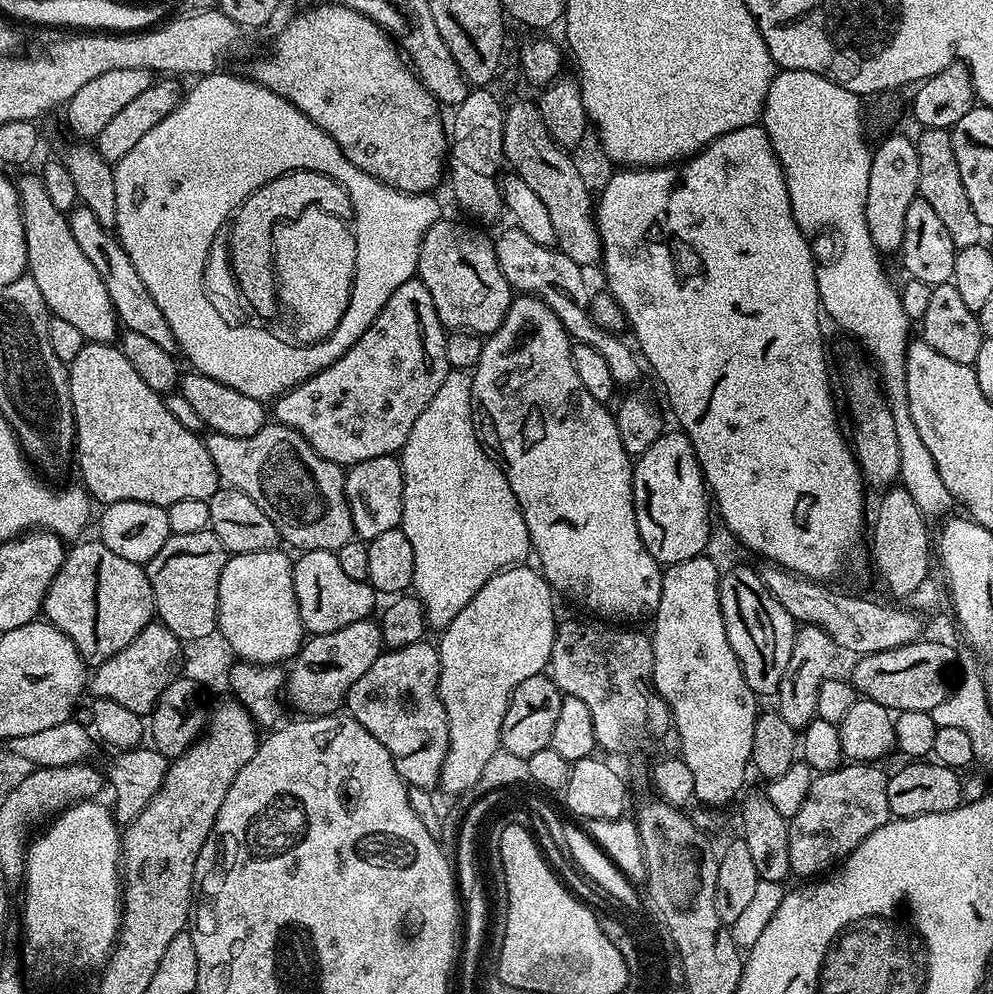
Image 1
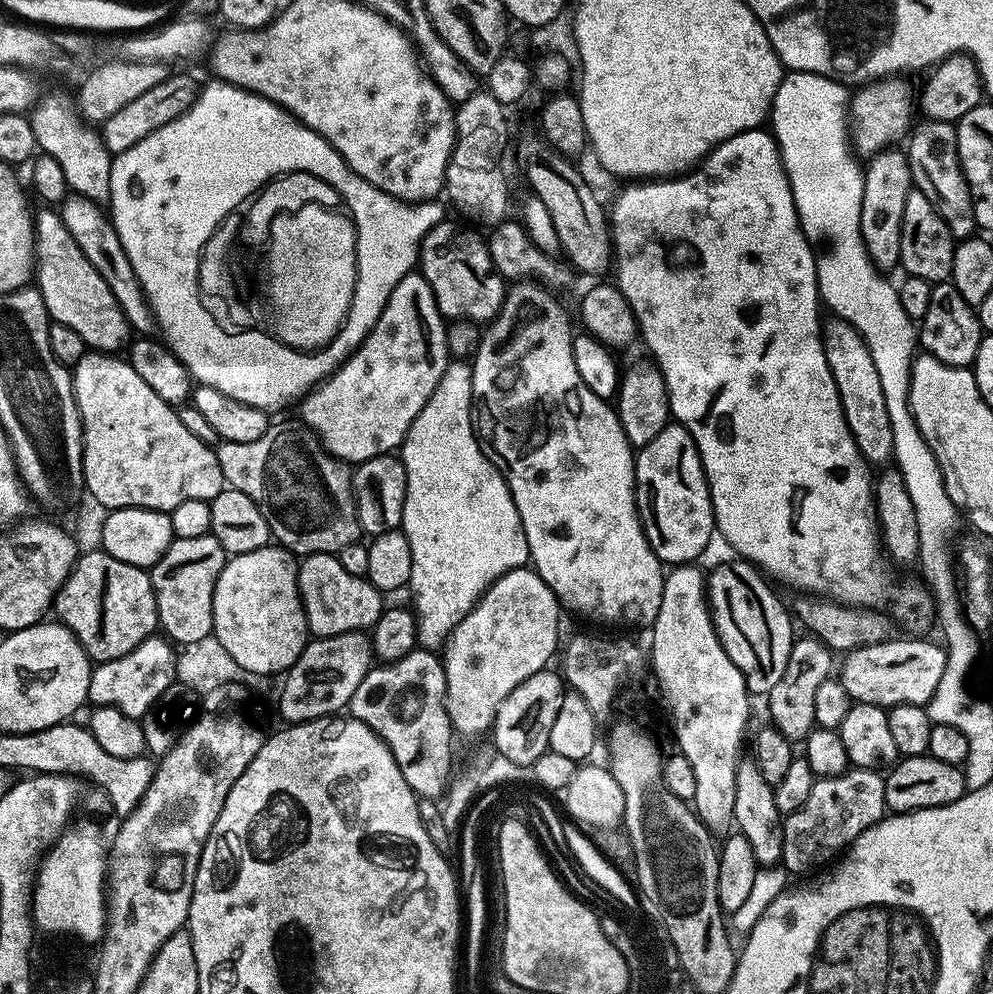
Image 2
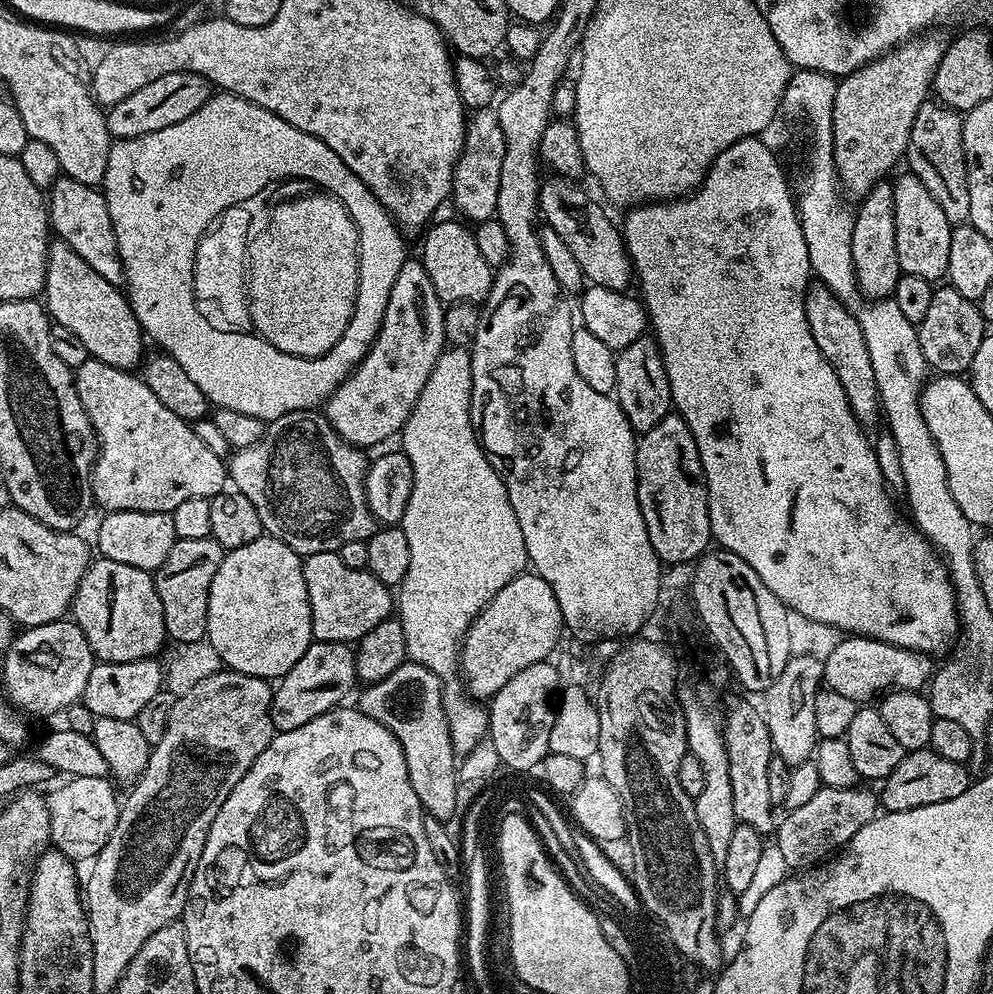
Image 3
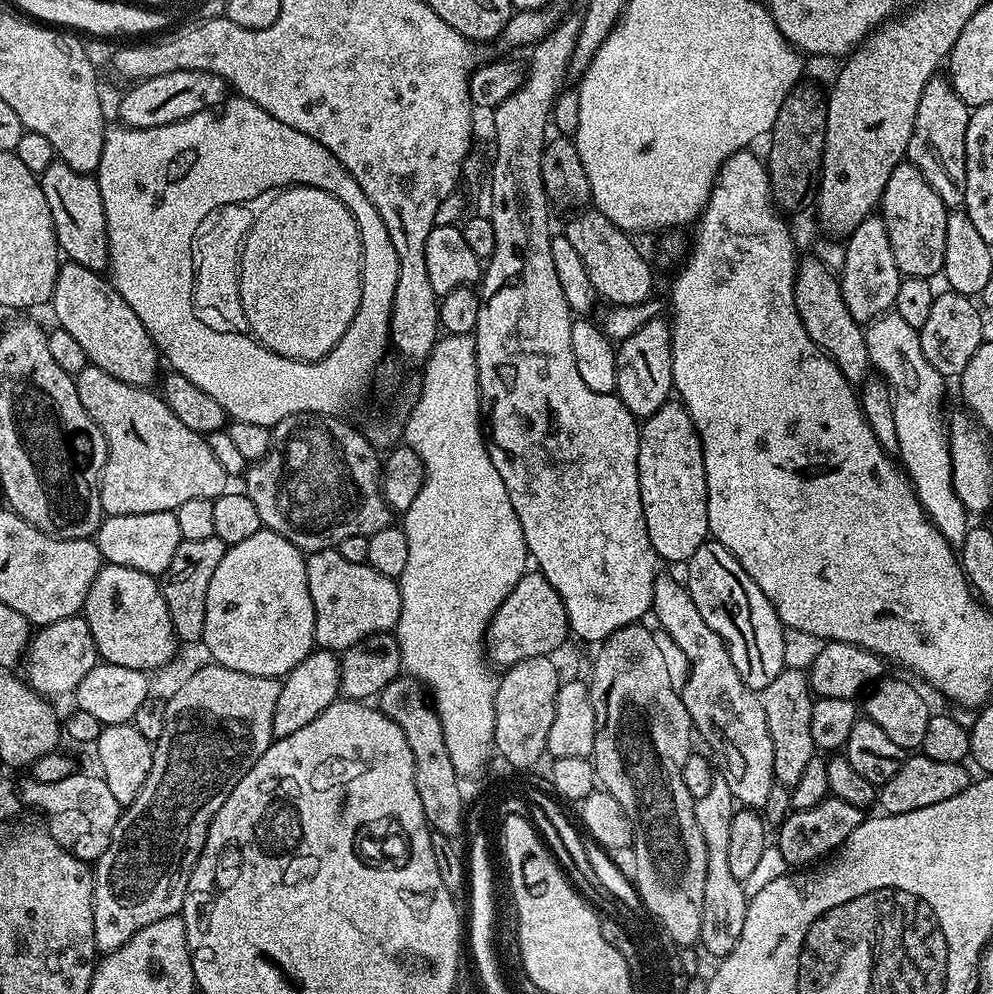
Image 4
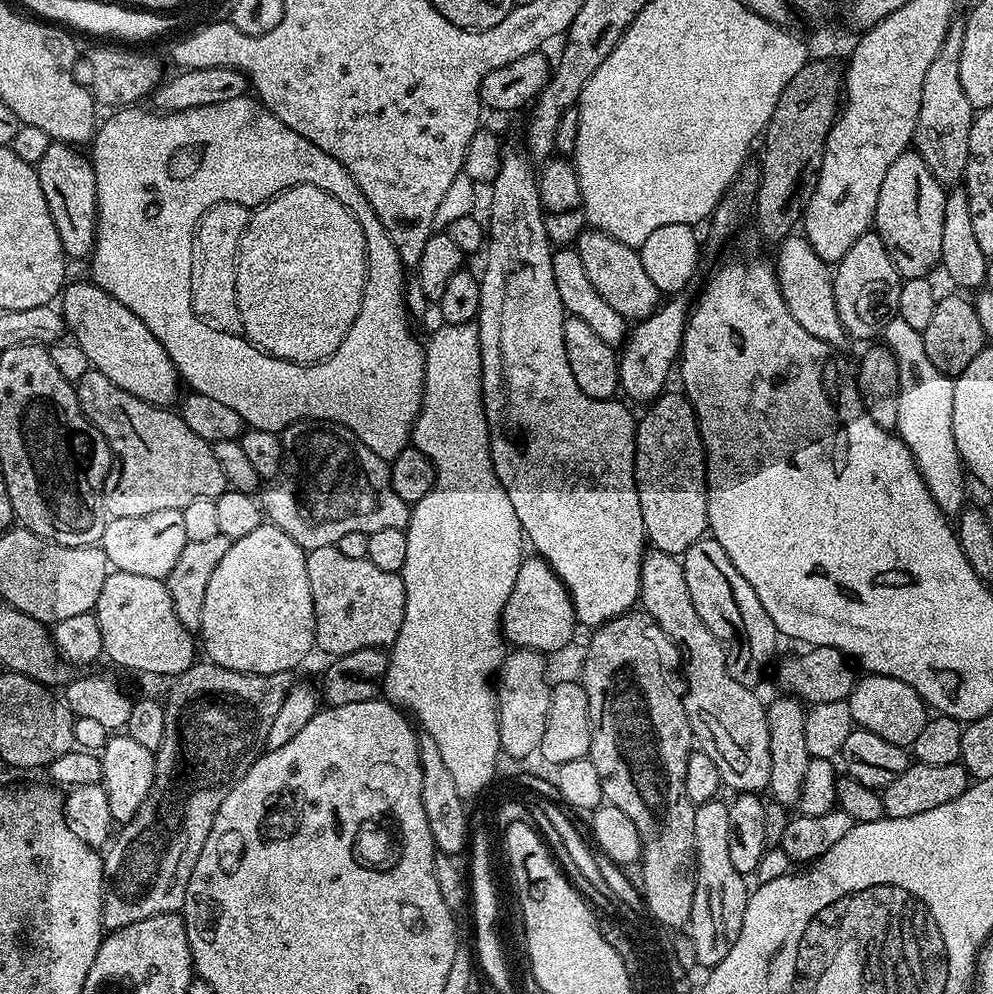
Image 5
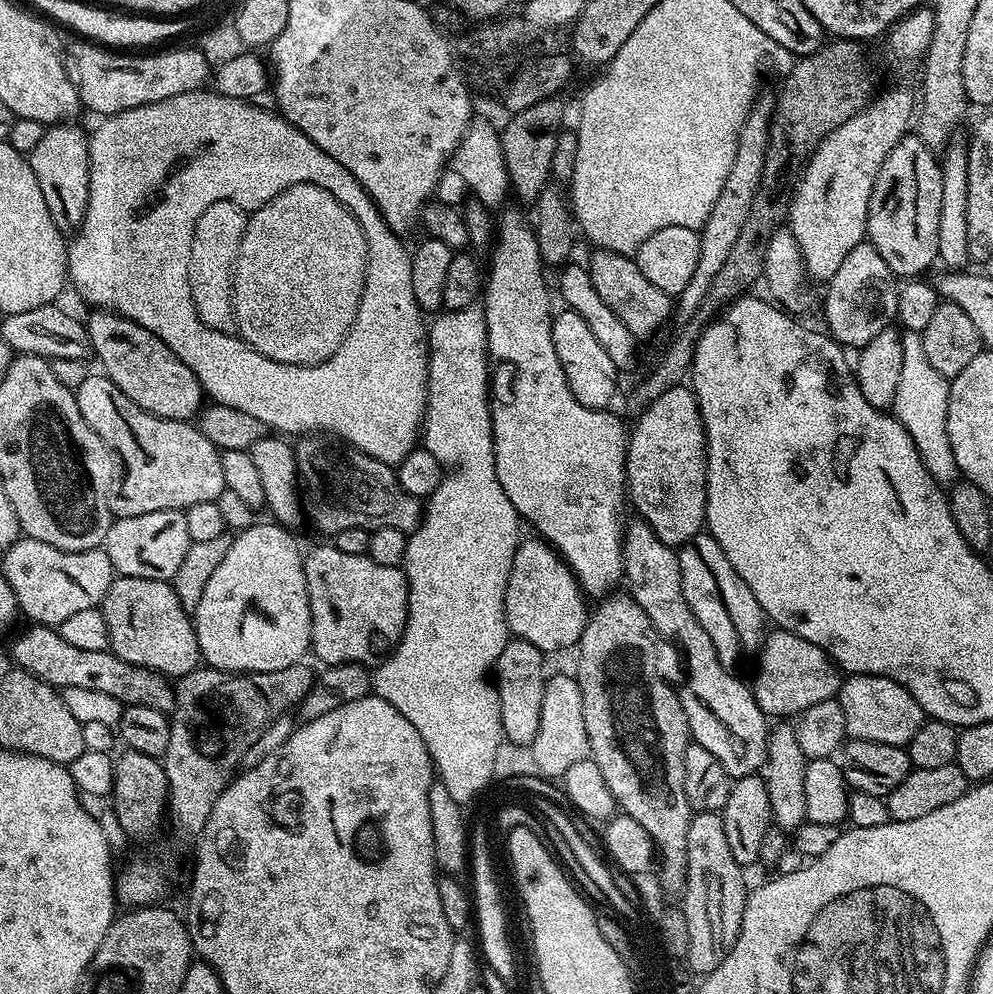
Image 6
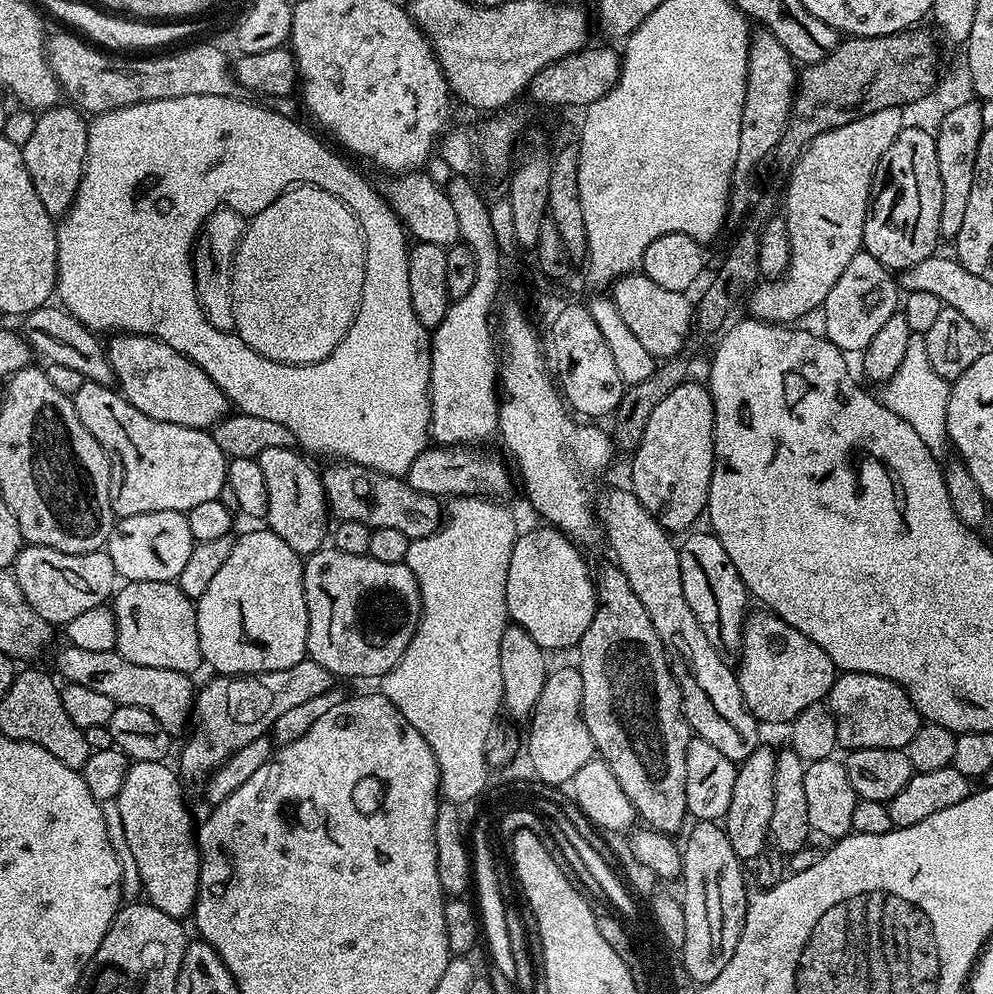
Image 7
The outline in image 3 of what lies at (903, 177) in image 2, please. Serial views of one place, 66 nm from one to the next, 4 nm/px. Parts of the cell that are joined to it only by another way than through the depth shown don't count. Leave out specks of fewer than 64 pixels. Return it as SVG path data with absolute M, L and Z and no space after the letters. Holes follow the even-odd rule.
M875 184L859 201L860 209L855 209L852 222L852 241L850 254L854 262L856 286L864 292L869 301L887 300L901 276L898 250L894 238L894 190L892 184Z

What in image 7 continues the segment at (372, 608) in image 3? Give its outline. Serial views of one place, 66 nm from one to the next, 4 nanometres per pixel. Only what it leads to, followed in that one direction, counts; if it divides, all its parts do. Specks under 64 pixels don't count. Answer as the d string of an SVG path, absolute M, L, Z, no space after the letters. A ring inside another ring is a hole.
M325 546L319 552L312 553L303 561L304 565L304 597L308 611L308 656L318 662L318 666L326 666L333 677L361 676L368 680L387 674L406 654L420 621L420 587L409 570L407 564L394 562L378 562L374 557L358 554L342 554L334 546ZM372 599L376 607L376 632L372 628L364 628L360 615L364 612L364 603Z

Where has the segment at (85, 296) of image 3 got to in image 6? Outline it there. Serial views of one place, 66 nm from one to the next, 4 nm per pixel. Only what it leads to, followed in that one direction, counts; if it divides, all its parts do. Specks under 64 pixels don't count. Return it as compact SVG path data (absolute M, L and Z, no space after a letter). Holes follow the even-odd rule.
M92 310L86 316L86 327L94 360L104 367L101 368L103 375L114 382L130 402L167 420L191 421L199 413L206 400L204 388L196 372L190 370L190 366L186 366L162 338L150 334L146 326L117 316L111 310Z

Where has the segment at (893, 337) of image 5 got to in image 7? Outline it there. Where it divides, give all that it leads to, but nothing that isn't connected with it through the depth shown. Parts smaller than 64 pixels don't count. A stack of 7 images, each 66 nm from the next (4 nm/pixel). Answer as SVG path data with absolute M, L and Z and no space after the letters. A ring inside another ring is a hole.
M913 334L910 346L906 346L906 358L902 358L902 366L898 366L895 376L891 376L883 385L882 403L902 422L910 422L910 427L926 442L928 449L934 454L940 454L949 447L948 427L946 426L946 406L948 405L949 381L943 380L930 366L930 358L926 354L923 335Z

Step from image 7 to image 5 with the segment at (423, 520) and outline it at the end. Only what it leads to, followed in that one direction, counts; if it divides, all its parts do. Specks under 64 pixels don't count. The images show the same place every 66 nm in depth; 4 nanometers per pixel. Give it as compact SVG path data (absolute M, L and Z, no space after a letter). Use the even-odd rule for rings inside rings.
M299 420L280 436L280 446L284 450L286 470L267 481L268 489L266 484L258 499L263 515L278 526L278 530L290 534L300 548L330 548L336 545L338 538L355 532L407 529L410 505L394 494L389 461L357 442L356 436L346 426L334 424L331 420Z

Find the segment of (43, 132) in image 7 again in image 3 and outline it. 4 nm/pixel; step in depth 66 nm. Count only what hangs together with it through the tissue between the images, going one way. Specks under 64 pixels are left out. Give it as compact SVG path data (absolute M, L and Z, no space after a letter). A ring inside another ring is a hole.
M61 175L53 182L47 193L48 219L53 233L78 258L83 258L94 270L94 274L102 274L106 282L120 286L124 284L124 267L118 254L118 242L114 238L114 226L110 222L110 210L106 206L106 198L99 187L91 188L82 182L74 182L74 178Z

